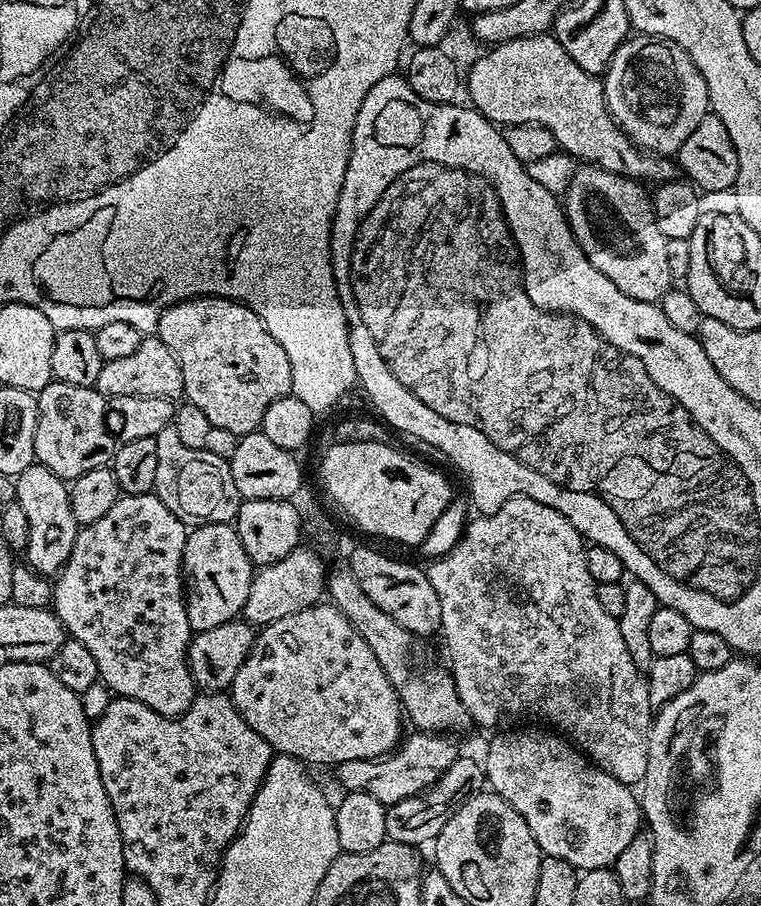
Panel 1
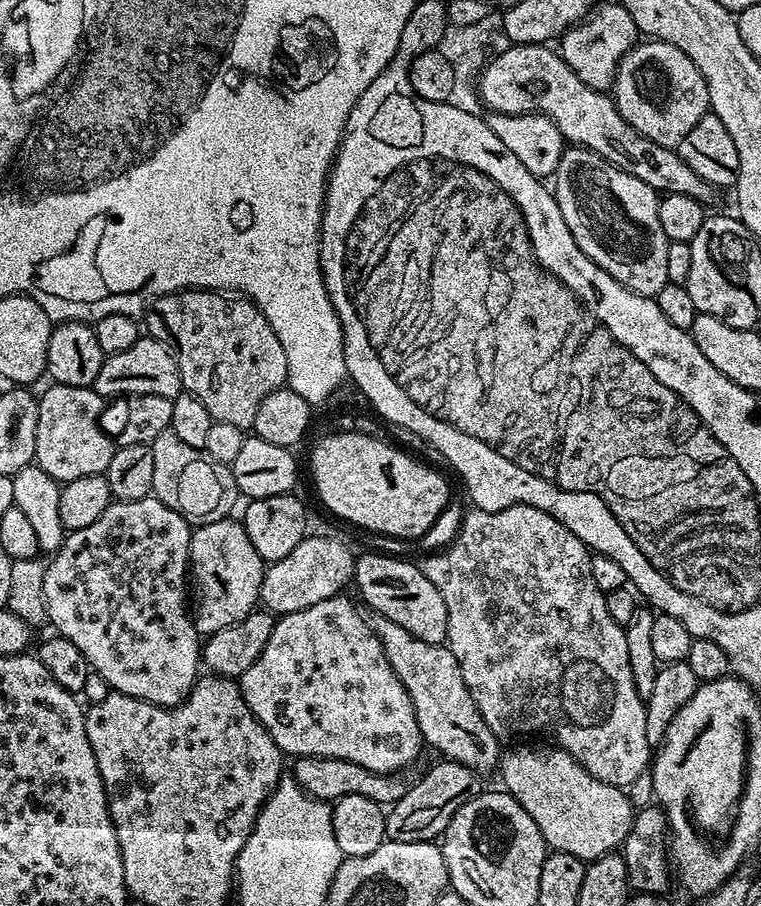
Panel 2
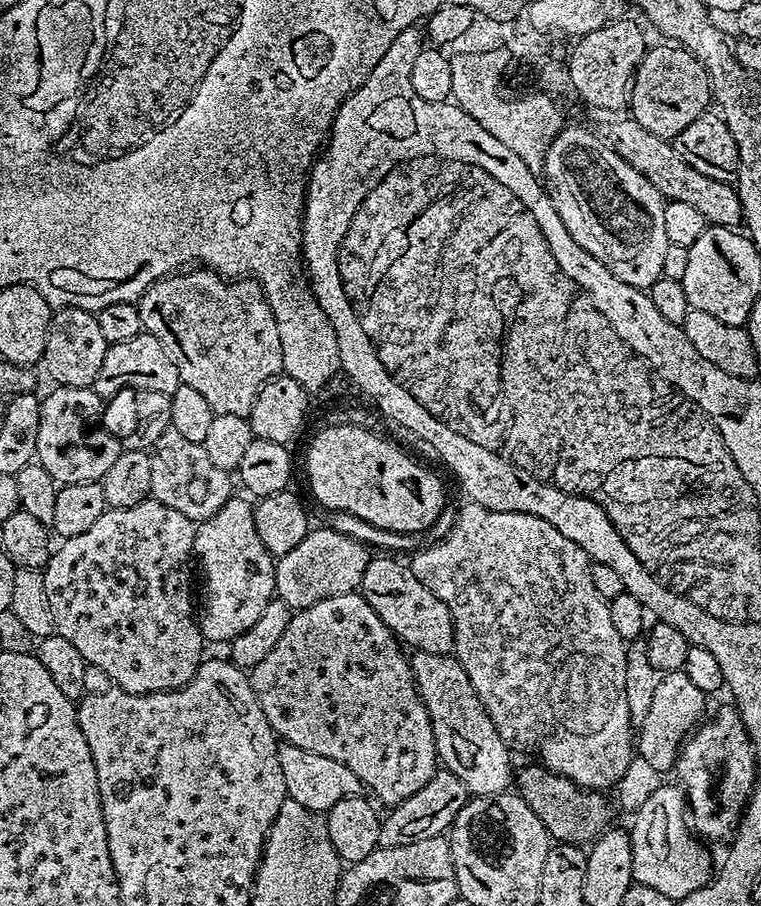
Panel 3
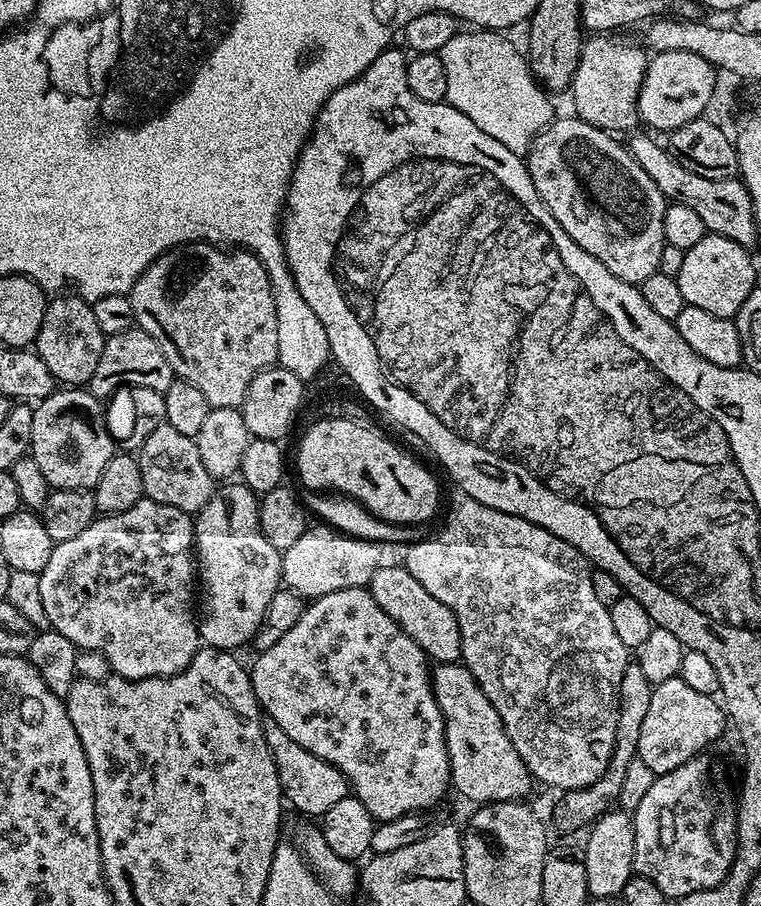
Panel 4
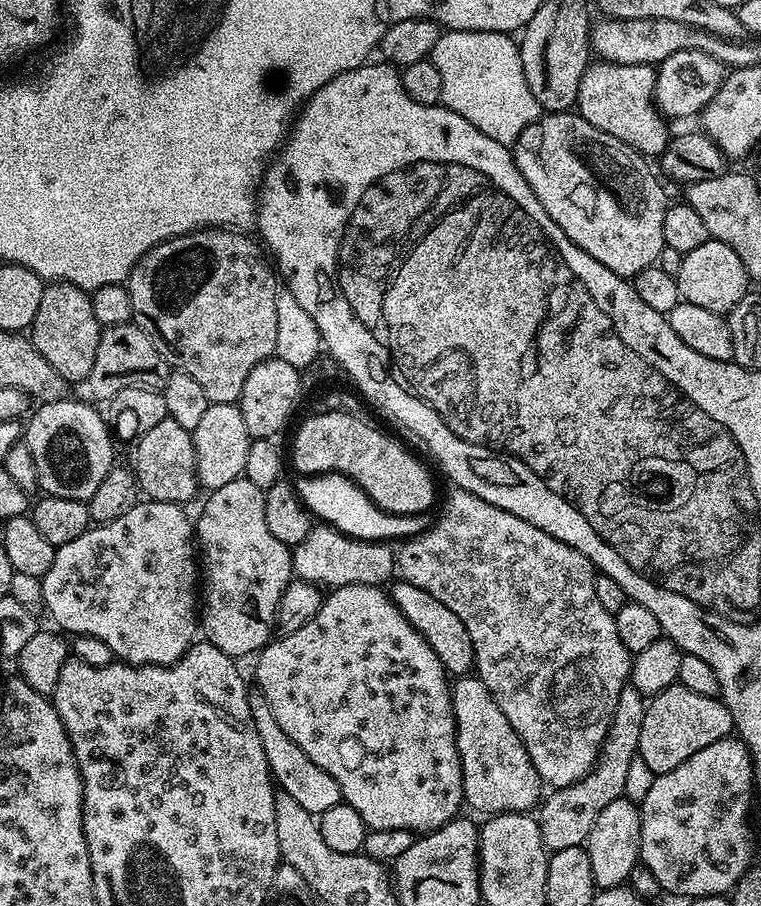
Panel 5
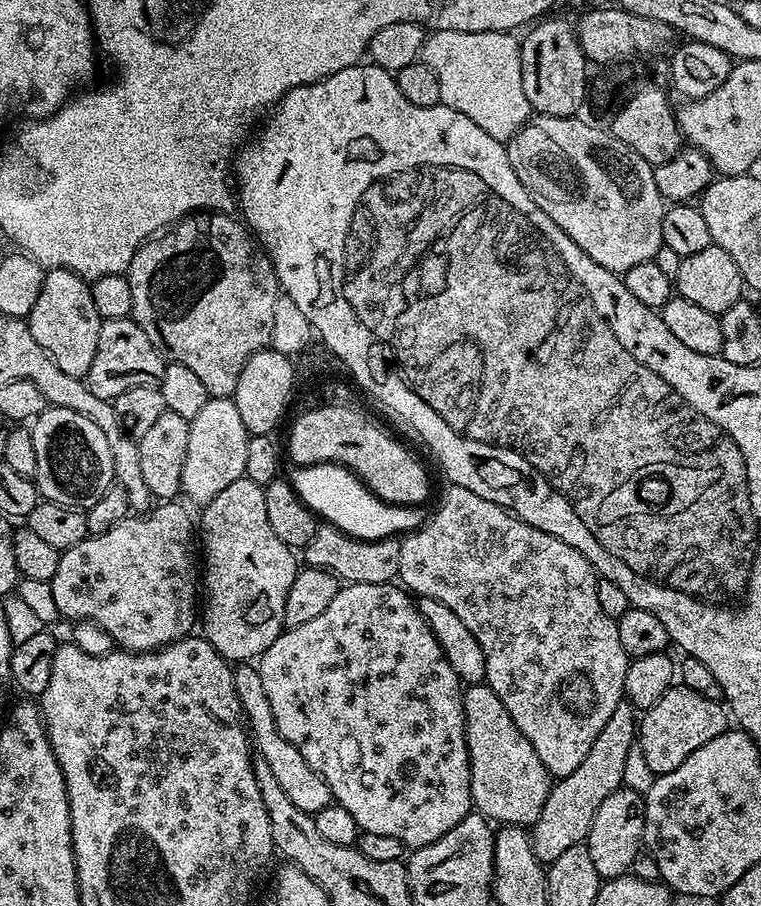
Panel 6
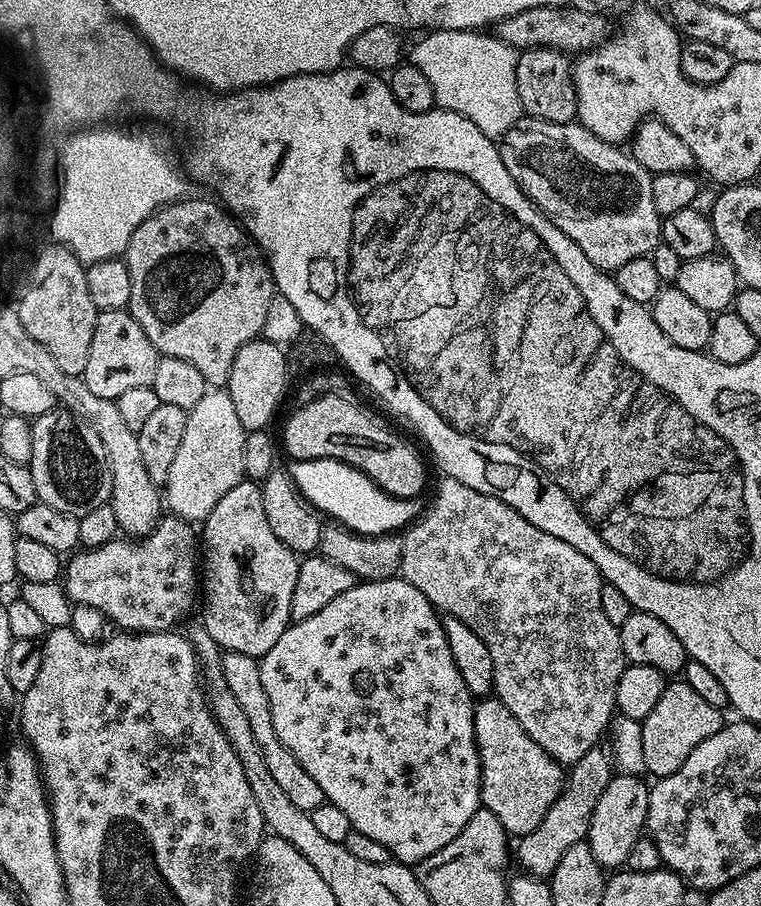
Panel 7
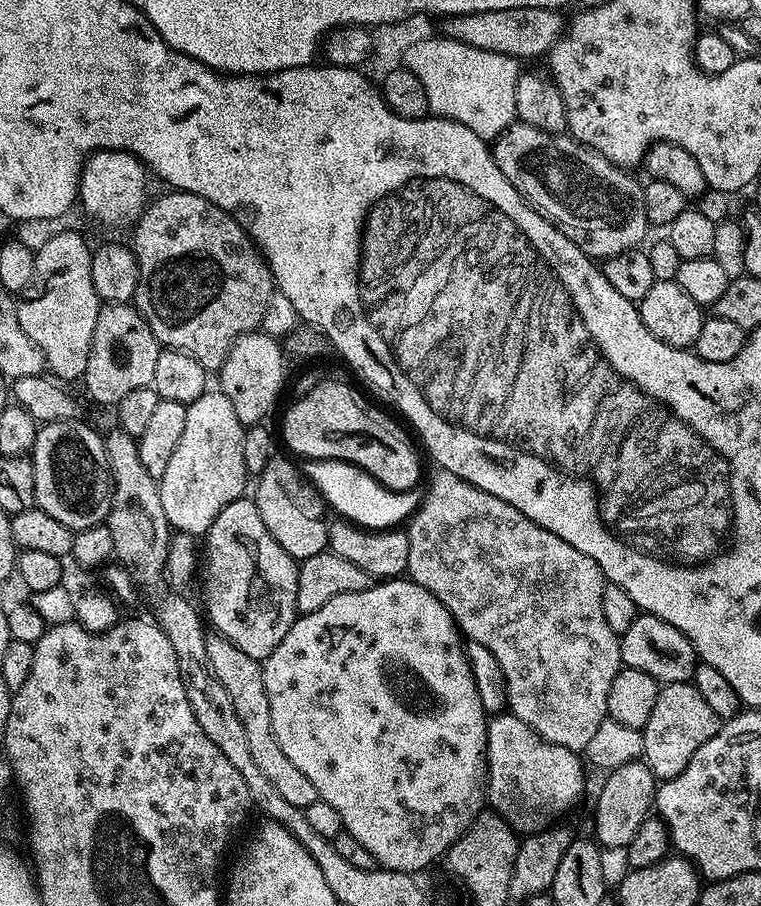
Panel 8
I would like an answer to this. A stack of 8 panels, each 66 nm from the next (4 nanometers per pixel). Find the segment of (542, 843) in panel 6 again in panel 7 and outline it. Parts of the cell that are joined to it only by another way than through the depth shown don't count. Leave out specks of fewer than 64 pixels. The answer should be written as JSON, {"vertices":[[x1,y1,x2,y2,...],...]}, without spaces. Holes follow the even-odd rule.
{"vertices":[[597,746,586,750,576,764,567,769,566,779,554,806,546,810,546,818,530,830,530,834,519,837,514,844,514,860,521,864,530,876,551,877,552,872,562,862,566,850,575,844,583,844,588,839,590,818,594,818,594,806,602,798,602,790,612,781,614,775,612,753,607,747]]}

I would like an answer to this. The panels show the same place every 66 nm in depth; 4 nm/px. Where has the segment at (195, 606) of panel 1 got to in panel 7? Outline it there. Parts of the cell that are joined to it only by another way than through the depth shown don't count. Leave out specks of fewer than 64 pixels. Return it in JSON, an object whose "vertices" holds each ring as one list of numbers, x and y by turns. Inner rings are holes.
{"vertices":[[245,478,202,522,202,548,208,551,208,569,202,572,202,623,224,652,264,656,293,623,290,594,300,560,270,530,268,517,261,485]]}

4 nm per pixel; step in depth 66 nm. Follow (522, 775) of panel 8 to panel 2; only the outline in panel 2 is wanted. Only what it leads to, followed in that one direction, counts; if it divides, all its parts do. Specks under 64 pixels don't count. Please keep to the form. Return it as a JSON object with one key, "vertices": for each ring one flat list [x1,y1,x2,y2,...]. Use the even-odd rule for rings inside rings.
{"vertices":[[373,615,370,623,372,629,376,632,376,637,382,642,390,666,398,674,402,686,406,686,406,690,410,694,410,702,414,706,414,714,418,718,418,726,420,727,420,733,424,735,425,745,429,749,431,747,437,748,443,759,465,764,467,768,474,769,478,774,485,774,484,772,490,771,491,768,493,771,502,755,501,741,490,730,490,726,486,726,470,690,462,678,458,658,454,658,452,651,444,644,431,644,430,642,413,640,409,632,402,630,402,626,398,626,398,622,390,622,390,618,385,616]]}

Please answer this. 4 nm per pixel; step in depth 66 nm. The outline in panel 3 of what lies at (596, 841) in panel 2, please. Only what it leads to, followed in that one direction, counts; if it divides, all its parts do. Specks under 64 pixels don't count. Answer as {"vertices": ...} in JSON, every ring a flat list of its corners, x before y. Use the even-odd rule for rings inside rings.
{"vertices":[[539,762,529,765,529,768,524,768,521,772,519,769,514,784,518,795,528,803,530,810,534,810,538,818,542,818,553,841,583,845,595,840,609,827,608,804,600,797,603,795,599,791,580,788,573,780,567,780,564,776,550,771]]}

